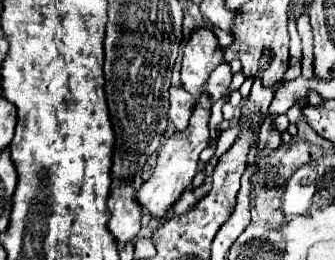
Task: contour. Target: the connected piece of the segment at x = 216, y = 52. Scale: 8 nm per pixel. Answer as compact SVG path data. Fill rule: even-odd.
M199 27L191 33L181 61L181 85L197 99L211 71L223 61L223 51L215 33L209 27Z

